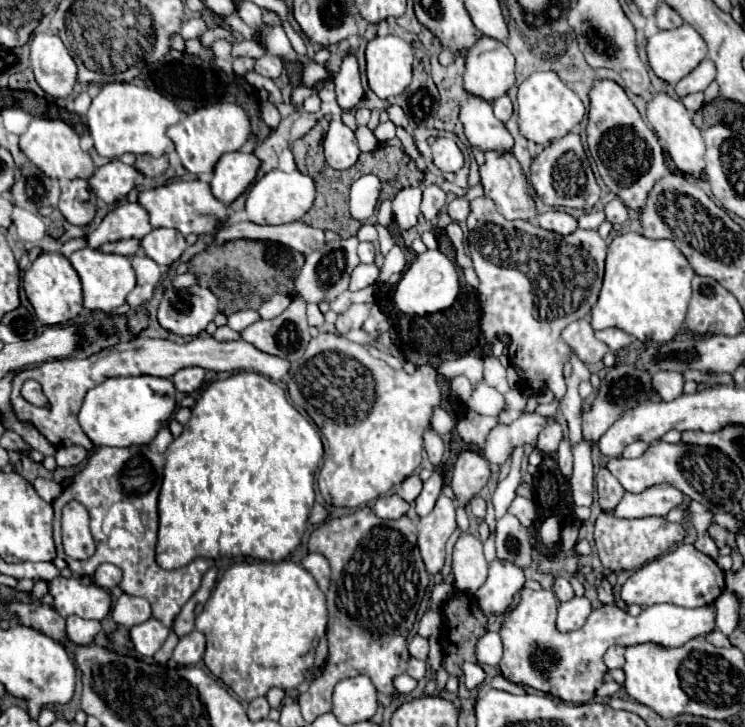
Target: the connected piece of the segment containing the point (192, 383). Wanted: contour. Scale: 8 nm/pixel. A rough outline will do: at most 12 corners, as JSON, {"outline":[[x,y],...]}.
{"outline":[[182,368],[172,376],[178,392],[190,394],[202,384],[204,368]]}

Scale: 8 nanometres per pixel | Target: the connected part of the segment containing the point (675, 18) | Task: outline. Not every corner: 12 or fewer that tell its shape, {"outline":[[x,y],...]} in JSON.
{"outline":[[664,2],[656,10],[660,30],[682,26],[684,20]]}

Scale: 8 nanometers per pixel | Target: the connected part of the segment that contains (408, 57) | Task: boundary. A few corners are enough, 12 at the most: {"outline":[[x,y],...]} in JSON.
{"outline":[[398,36],[366,46],[372,92],[388,100],[412,80],[414,52]]}

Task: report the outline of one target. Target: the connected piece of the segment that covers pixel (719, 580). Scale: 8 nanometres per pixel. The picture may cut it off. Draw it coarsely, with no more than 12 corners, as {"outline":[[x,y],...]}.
{"outline":[[692,544],[622,584],[630,606],[698,608],[724,592],[724,570]]}

